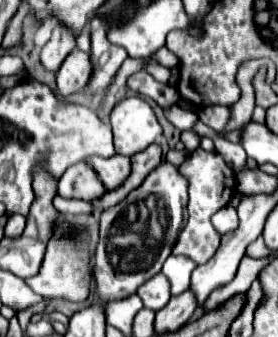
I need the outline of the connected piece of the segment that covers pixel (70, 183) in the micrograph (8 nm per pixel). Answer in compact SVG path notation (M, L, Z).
M83 162L71 166L59 178L59 196L63 198L93 200L101 198L101 194L105 194L105 186L97 178L97 174L93 174L93 170L89 170Z

